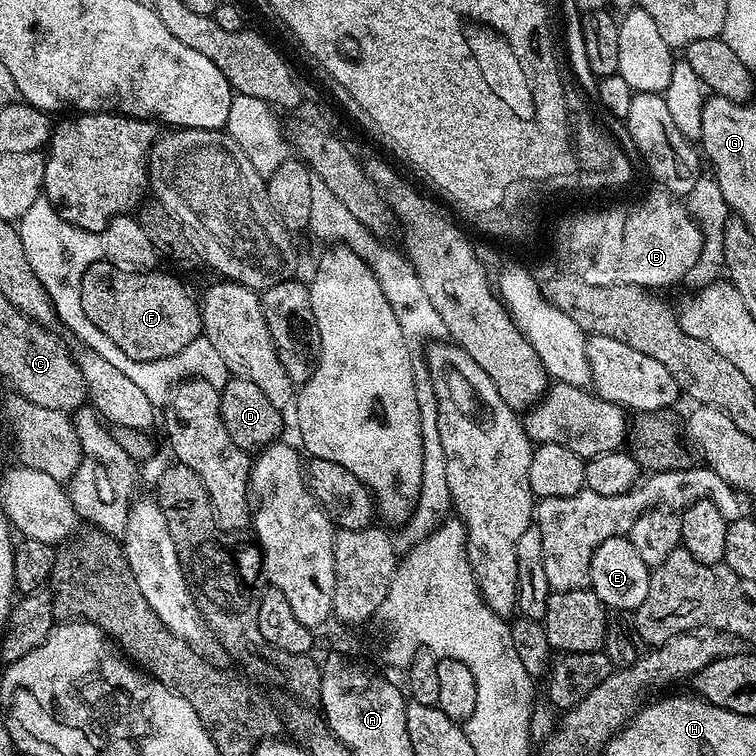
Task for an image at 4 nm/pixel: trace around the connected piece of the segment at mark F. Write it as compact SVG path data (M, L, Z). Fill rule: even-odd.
M107 259L95 260L84 271L80 279L80 310L83 319L92 328L102 330L107 338L118 346L118 350L134 360L164 359L178 354L184 346L189 346L202 336L200 305L197 297L188 293L188 288L171 271L148 272L152 270L129 270L118 264L110 264Z

